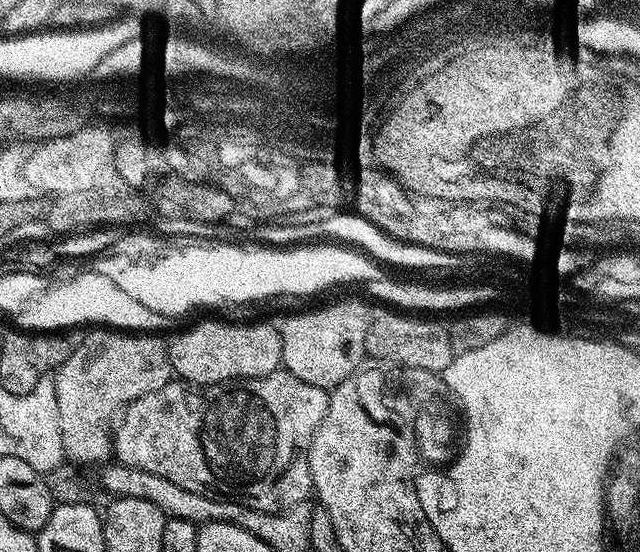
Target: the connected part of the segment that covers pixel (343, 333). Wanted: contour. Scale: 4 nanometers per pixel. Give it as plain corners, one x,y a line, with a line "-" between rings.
338,301
323,309
294,313
278,329
282,340
282,365
296,375
296,379
304,379
304,383
312,383
312,387
332,391
359,368
358,360
367,356
366,336
370,322
362,301

